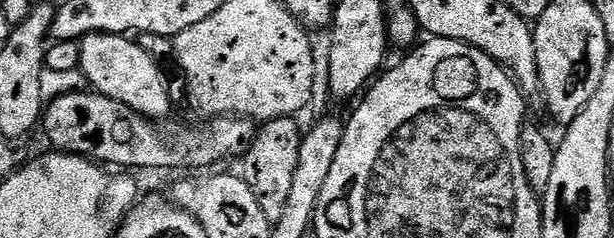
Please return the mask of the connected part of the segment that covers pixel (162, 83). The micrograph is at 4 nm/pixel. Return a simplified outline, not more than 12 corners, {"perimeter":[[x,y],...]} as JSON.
{"perimeter":[[90,34],[80,74],[151,120],[170,114],[160,62],[138,40]]}

